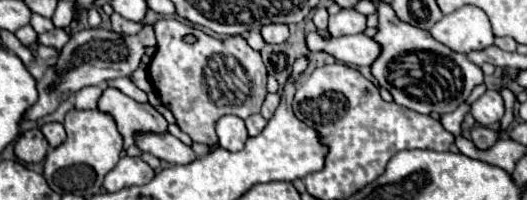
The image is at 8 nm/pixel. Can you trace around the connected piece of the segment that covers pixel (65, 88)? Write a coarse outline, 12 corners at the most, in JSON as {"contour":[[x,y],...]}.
{"contour":[[151,24],[135,36],[73,32],[37,82],[23,118],[55,112],[81,88],[131,76]]}

